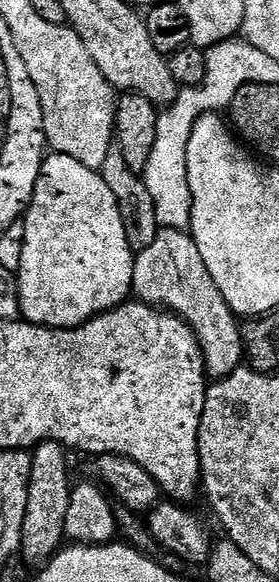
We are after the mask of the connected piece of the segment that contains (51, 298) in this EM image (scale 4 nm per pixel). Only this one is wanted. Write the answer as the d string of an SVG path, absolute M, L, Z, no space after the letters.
M52 152L45 155L44 165L40 171L32 205L24 213L22 223L24 225L24 246L18 279L20 281L21 315L28 323L41 324L47 328L77 328L85 324L87 320L93 320L95 316L114 310L119 304L125 303L133 295L132 283L134 282L136 257L130 242L126 240L126 226L122 226L122 210L118 210L118 202L114 198L114 190L110 190L110 186L106 186L103 175L97 169L90 166L82 166L82 162L77 162L74 158L70 158L61 152Z

